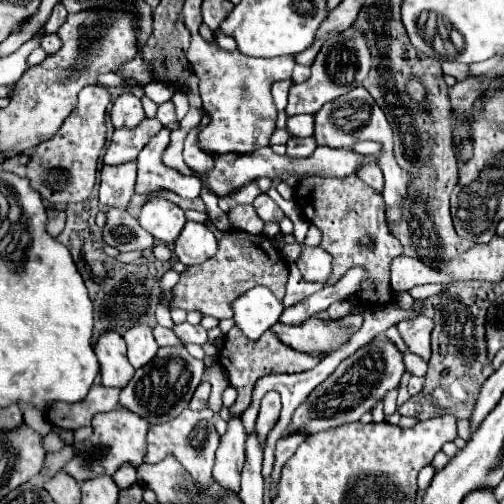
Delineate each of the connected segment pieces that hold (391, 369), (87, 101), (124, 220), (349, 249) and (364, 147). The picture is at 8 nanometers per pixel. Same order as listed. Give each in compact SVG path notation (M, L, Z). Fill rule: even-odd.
M378 336L376 340L372 340L372 344L366 344L364 348L360 348L360 352L344 360L336 368L336 372L332 372L316 390L308 394L308 398L292 414L292 420L284 436L290 434L312 436L316 432L330 430L348 422L358 422L362 414L372 412L376 402L382 400L388 390L394 390L400 384L402 374L404 374L402 354L396 350L392 342L386 340L386 336Z
M94 84L94 86L82 88L78 94L78 104L70 112L68 120L64 120L64 124L60 126L56 136L52 136L50 140L44 140L36 146L36 150L28 162L28 168L32 168L36 172L36 176L28 176L28 180L30 180L32 188L36 188L42 194L44 200L48 200L52 204L70 204L70 202L84 202L90 196L94 182L96 182L98 158L106 144L106 108L108 108L108 104L110 104L110 92L106 86Z
M100 208L106 214L104 226L104 240L108 246L120 252L132 250L146 250L154 246L154 236L148 234L134 216L130 216L122 208Z
M356 174L344 179L308 176L296 186L296 204L302 208L308 222L322 230L320 248L332 256L332 276L326 284L336 284L350 268L360 266L368 272L360 288L348 298L356 300L362 308L378 308L392 302L390 288L390 262L402 254L402 244L390 234L386 226L386 204L380 192L368 188Z
M360 141L356 142L350 150L362 154L362 156L378 156L380 154L380 144L374 141Z

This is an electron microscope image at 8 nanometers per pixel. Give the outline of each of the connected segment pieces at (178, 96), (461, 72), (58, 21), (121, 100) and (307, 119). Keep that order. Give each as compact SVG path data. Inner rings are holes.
M176 90L176 94L172 96L172 104L176 108L176 122L182 122L182 118L186 116L188 112L188 100L186 100L186 94L182 90Z
M455 60L444 61L442 63L442 71L446 75L451 75L457 78L457 80L462 80L467 77L468 66Z
M58 4L58 6L54 6L54 10L52 10L52 16L48 18L48 22L46 22L46 32L58 32L58 28L66 22L66 16L68 16L68 12L62 8L62 4Z
M134 94L118 96L112 106L112 112L110 112L110 120L112 120L114 128L134 128L144 118L146 118L146 114L142 110L142 102Z
M302 114L302 116L292 116L290 118L290 130L294 136L312 136L314 132L314 116L312 114Z

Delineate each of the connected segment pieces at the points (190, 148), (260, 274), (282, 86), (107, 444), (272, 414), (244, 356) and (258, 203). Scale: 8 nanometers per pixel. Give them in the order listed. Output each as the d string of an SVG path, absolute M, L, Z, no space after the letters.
M192 128L184 140L184 162L190 166L190 168L196 168L200 172L212 168L212 158L204 152L200 152L198 144L196 144L196 138L198 138L198 128Z
M208 222L208 228L212 228L212 232L220 238L220 248L216 256L206 260L204 264L187 267L186 272L180 276L180 282L174 286L176 298L172 300L172 308L182 308L186 312L198 310L204 316L224 320L234 316L232 302L254 286L266 286L278 299L283 299L288 280L288 266L266 236L252 236L240 230L218 232L212 222Z
M288 78L288 80L280 80L280 82L274 82L274 84L272 84L272 96L274 96L274 104L276 104L278 112L282 112L282 110L286 108L288 90L290 90L292 84L294 84L292 78Z
M118 408L100 416L94 416L92 420L94 434L78 444L72 444L74 448L74 458L64 466L64 472L72 476L78 484L84 480L96 478L96 476L114 476L114 472L122 464L130 464L138 468L144 462L146 456L146 434L150 424L142 420L140 416L128 412L126 408Z
M268 392L262 398L258 420L256 420L256 436L258 436L258 442L260 442L262 448L266 446L266 436L270 434L270 430L276 426L278 418L280 418L280 410L282 410L280 394L278 392Z
M234 326L226 336L224 336L224 344L218 352L218 364L226 370L228 374L228 382L238 390L238 398L236 402L228 408L232 416L242 416L242 412L250 406L252 402L252 390L258 378L266 376L266 374L296 374L296 372L304 372L314 368L324 356L310 356L304 352L298 352L290 346L286 346L274 332L264 332L264 336L260 336L260 340L248 340L246 336L242 336L242 332Z
M260 194L252 206L256 208L256 212L264 222L270 222L270 220L280 222L284 218L284 212L280 212L280 208L274 204L274 200L268 194Z

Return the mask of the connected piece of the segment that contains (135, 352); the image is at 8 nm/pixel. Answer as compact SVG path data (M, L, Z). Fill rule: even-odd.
M148 326L130 328L124 334L124 340L126 340L126 346L128 346L128 360L134 368L142 368L158 352L158 344L152 336L152 328L148 328Z

